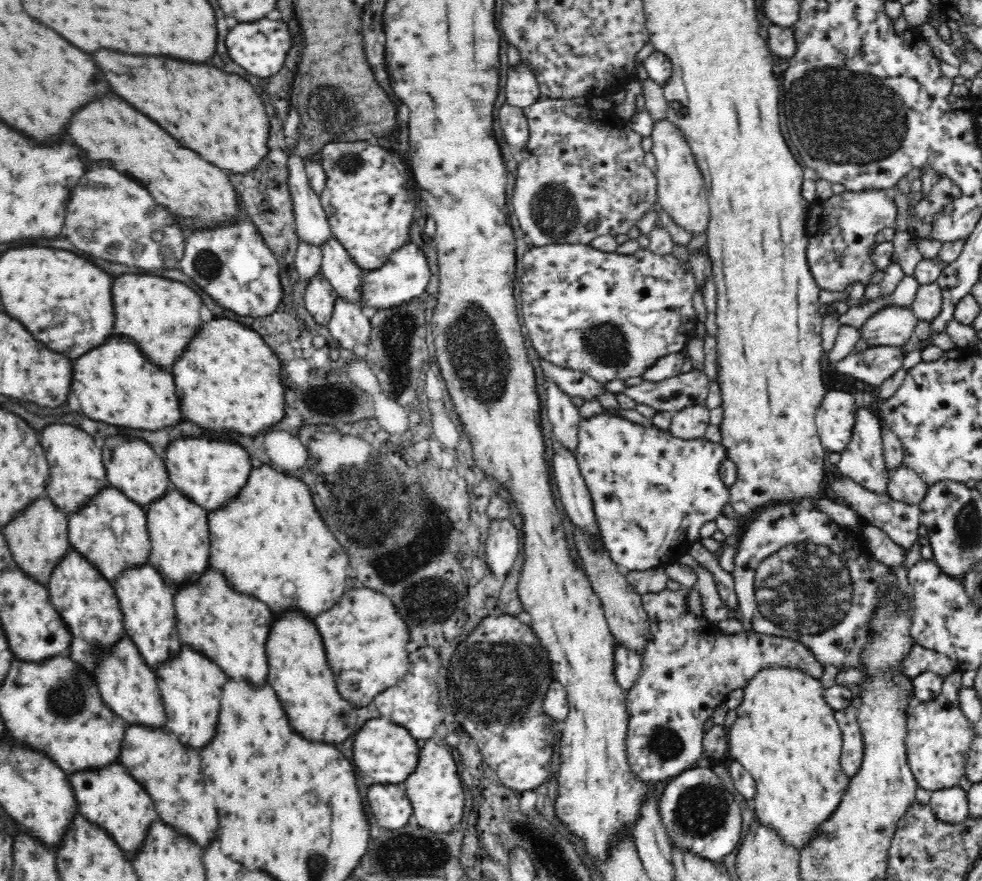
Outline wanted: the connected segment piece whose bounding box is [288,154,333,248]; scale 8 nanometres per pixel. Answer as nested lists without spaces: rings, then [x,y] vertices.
[[[288,155],[288,186],[293,200],[299,243],[321,248],[333,238],[329,219],[321,205],[321,199],[310,188],[308,177],[304,174],[306,160],[298,155]]]

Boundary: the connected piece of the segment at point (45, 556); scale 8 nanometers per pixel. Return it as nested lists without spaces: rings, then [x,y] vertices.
[[[44,496],[40,498],[40,502],[32,504],[24,514],[12,520],[8,528],[4,528],[4,536],[12,552],[10,555],[13,556],[14,565],[40,585],[47,586],[51,572],[71,548],[67,533],[67,517],[47,496]]]

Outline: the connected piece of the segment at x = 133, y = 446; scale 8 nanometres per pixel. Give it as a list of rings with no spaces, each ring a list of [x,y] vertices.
[[[112,436],[100,442],[108,482],[128,499],[146,509],[172,488],[167,469],[158,454],[146,442],[134,437]]]

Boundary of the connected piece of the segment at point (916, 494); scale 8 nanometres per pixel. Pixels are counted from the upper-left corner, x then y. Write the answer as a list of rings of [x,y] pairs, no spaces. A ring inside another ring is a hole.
[[[903,466],[889,476],[887,493],[897,501],[918,505],[926,496],[929,484],[910,468]]]

